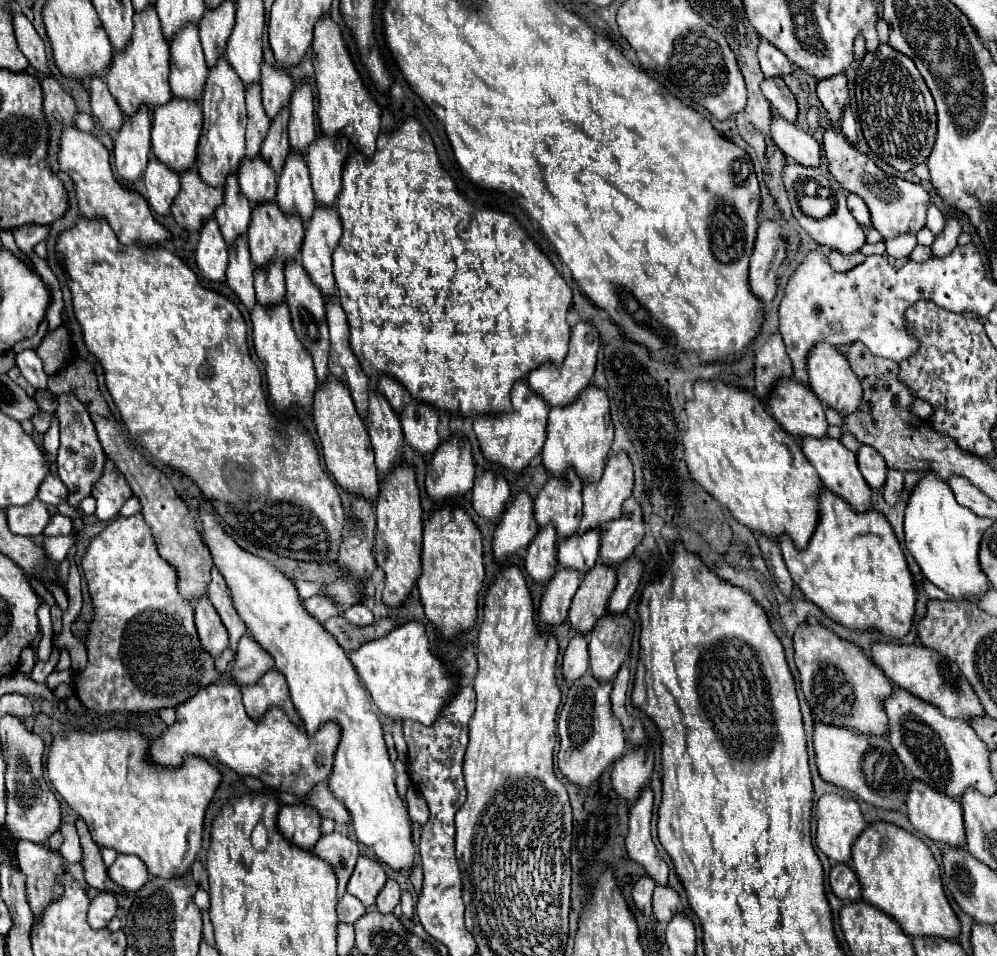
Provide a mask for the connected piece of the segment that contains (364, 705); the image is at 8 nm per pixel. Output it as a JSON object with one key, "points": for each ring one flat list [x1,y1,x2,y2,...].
{"points":[[197,508,197,514,201,538,207,542,215,568,225,578,237,614,247,624,251,636,273,656,275,668,287,678,291,700,307,732,315,734,327,720,337,720,341,724,341,742,335,752,329,790,337,800,343,800,351,812,357,840,371,848,389,868,413,870,417,848,411,838,407,804,399,798,395,788,395,770,387,754,375,706,361,686,345,650,319,620,307,616,303,600,285,572,265,558,243,550,205,508]]}

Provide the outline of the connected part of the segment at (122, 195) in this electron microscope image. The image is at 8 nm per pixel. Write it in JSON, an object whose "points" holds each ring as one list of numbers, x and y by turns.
{"points":[[65,128,63,136,61,136,59,166,75,182,79,208,81,208,83,216,91,218,91,220,93,218,107,218,111,228,117,234,117,240,123,246,131,246,131,244,159,246,159,244,163,244,165,240,171,238,169,230,155,220,147,200,139,192,129,190,129,188,125,188,117,182,117,178,111,172,109,152,95,136,85,134,79,128]]}

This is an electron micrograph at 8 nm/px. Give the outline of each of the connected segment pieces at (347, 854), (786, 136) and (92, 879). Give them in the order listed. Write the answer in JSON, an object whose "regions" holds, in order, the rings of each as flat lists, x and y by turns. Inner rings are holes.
{"regions":[[[331,832,331,834,323,834,319,838,313,852,333,866,333,870,335,870,335,874,339,878,337,896,341,898,345,888,347,888,347,882,349,882,349,878,353,874,355,862,359,858,357,844,353,840,349,840,347,836,339,834,339,832]],[[773,116,773,118,775,120,771,122,771,136,773,136,773,142,785,152,785,156,807,168,821,166,823,162,821,144,811,134,799,130,795,124,779,116]],[[77,818,75,822,77,834,81,838,81,848,83,848,83,870,85,870,85,880,89,886,101,890,101,892,117,892,117,894,125,894,123,888,119,888,109,876,107,876,107,868,101,860,101,852,99,846,91,840,91,834,87,830,87,824,83,818]]]}

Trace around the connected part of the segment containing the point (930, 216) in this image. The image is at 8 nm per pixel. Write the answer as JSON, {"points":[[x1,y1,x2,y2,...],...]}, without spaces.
{"points":[[931,204,927,210,927,228,933,232,933,236,939,236,939,232,943,232,943,226,945,226,943,214,935,204]]}

